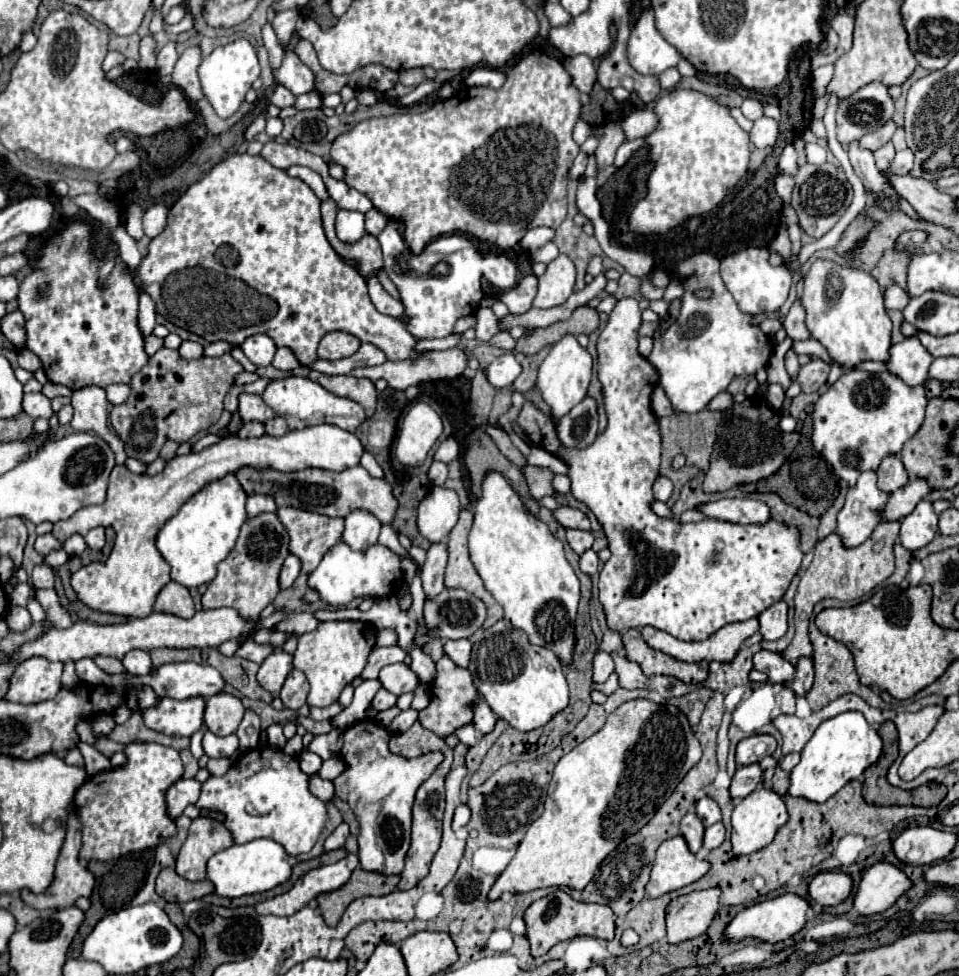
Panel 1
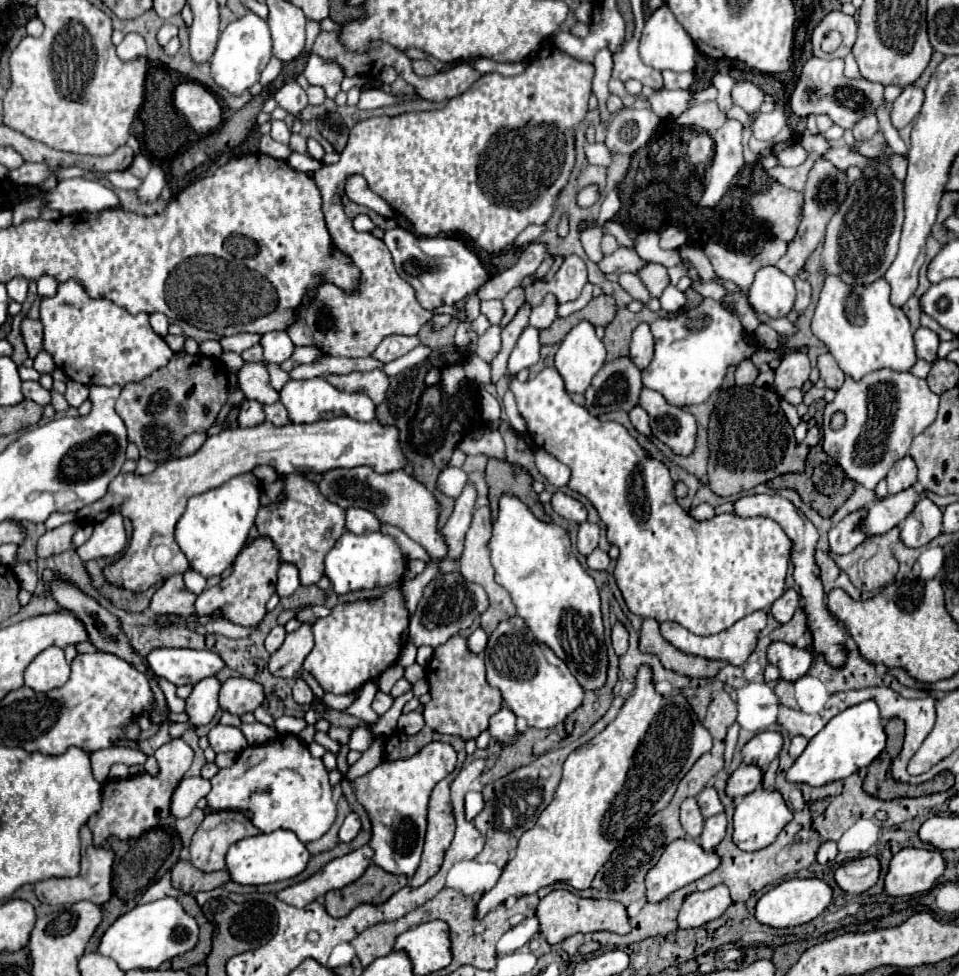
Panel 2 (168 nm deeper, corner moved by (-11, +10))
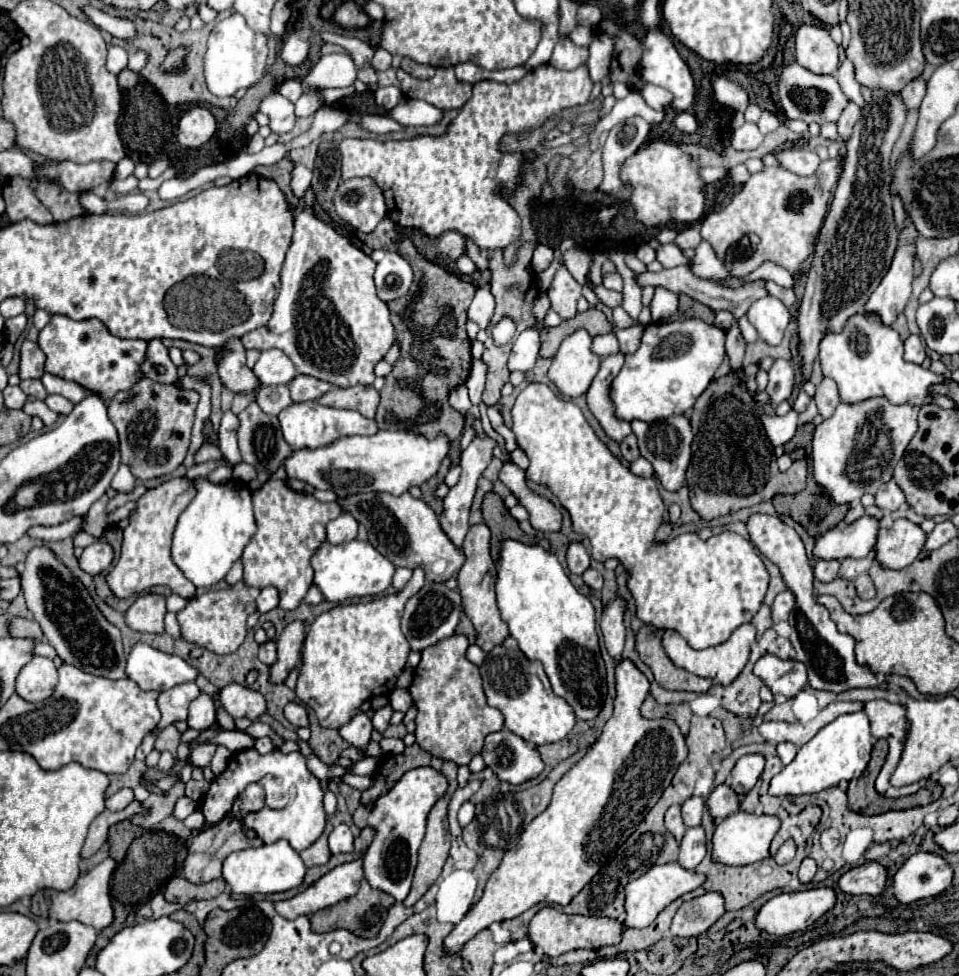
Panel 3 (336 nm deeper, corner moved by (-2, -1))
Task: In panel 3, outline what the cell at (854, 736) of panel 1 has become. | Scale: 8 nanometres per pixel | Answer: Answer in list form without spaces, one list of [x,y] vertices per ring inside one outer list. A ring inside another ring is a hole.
[[[865,712],[843,714],[835,718],[831,724],[821,728],[805,746],[799,748],[795,760],[787,764],[769,786],[769,794],[773,796],[801,796],[815,794],[827,788],[837,786],[843,780],[851,780],[863,774],[867,762],[871,758],[873,736],[869,732],[869,720]]]

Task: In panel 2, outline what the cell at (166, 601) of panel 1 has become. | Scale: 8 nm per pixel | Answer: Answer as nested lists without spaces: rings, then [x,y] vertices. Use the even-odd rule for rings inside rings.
[[[174,575],[166,579],[164,585],[154,593],[148,609],[154,615],[176,615],[186,619],[190,613],[194,613],[194,599],[196,595],[186,591],[182,575]]]

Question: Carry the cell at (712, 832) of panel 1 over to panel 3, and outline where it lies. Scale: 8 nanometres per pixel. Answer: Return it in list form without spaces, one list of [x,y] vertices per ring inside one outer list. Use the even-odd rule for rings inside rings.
[[[701,826],[687,828],[687,834],[681,840],[681,852],[679,852],[679,864],[687,870],[693,870],[699,866],[699,862],[707,854],[707,838],[705,830]]]

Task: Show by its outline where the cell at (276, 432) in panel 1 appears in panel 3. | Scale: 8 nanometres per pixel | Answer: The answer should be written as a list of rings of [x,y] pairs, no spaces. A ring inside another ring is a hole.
[[[251,402],[241,414],[239,414],[239,430],[237,430],[237,436],[239,436],[239,450],[241,450],[241,458],[247,462],[247,464],[253,464],[259,472],[257,480],[253,480],[249,486],[255,490],[257,486],[261,486],[269,474],[273,474],[277,468],[281,468],[283,460],[291,454],[291,446],[285,442],[283,434],[281,434],[281,428],[279,428],[279,420],[277,416],[269,416],[265,414],[257,402]]]

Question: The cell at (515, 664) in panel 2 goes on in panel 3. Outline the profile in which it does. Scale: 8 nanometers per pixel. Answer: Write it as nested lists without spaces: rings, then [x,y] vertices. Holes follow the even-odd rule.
[[[495,646],[485,656],[479,670],[483,678],[487,704],[501,710],[507,730],[535,746],[559,742],[571,732],[575,724],[573,708],[565,702],[565,698],[553,694],[551,682],[545,676],[543,668],[539,666],[537,670],[517,646]]]

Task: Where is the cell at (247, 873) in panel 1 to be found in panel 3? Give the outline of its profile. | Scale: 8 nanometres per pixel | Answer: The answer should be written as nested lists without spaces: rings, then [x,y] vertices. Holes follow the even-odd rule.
[[[277,840],[275,844],[269,844],[269,846],[259,846],[259,848],[247,848],[247,850],[241,850],[241,852],[233,852],[223,862],[223,878],[235,894],[285,892],[285,890],[295,888],[303,882],[305,870],[307,868],[305,868],[303,860],[285,840]]]

